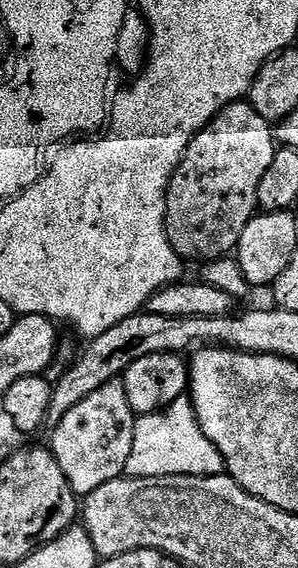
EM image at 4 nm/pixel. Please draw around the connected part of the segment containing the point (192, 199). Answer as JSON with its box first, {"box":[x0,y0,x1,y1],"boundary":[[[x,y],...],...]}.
{"box":[166,102,275,262],"boundary":[[[248,102],[230,104],[207,128],[194,135],[166,191],[166,237],[183,261],[213,262],[229,257],[237,249],[244,226],[259,211],[256,190],[260,190],[260,178],[272,166],[275,151],[271,121],[260,118]]]}

